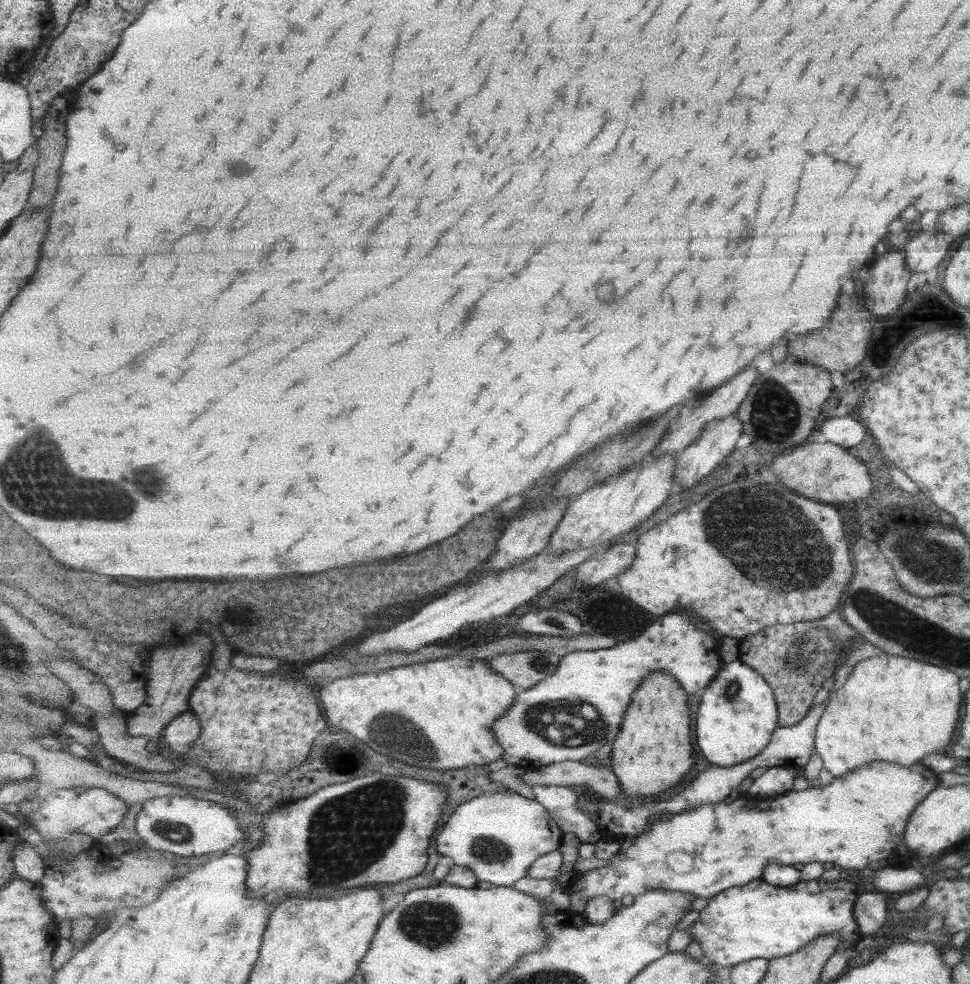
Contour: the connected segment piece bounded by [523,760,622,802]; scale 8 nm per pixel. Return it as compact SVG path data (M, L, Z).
M569 760L549 764L538 770L527 771L523 779L534 788L539 785L554 788L583 784L599 794L604 802L617 800L619 792L622 791L619 778L612 768L597 768L597 762L583 764Z

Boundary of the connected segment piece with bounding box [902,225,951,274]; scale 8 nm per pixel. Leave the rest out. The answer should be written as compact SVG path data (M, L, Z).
M938 225L935 226L936 232L927 232L923 238L911 238L902 248L905 250L905 265L909 273L924 273L936 269L937 264L943 260L947 254L949 246L949 236L937 234Z

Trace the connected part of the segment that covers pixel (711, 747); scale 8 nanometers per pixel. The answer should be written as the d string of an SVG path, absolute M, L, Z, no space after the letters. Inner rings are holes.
M739 659L724 663L701 695L696 716L697 744L707 762L733 766L757 757L777 727L776 704L764 677Z

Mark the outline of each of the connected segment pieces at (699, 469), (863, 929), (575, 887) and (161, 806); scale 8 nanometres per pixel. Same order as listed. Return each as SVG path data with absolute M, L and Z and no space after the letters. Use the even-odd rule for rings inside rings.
M736 415L718 418L709 422L709 425L702 430L701 438L678 454L674 476L675 489L682 487L689 490L697 490L700 481L734 450L733 447L741 432L742 426Z
M863 890L853 903L852 915L860 934L874 938L887 918L887 906L881 893Z
M871 761L857 766L855 771L843 777L833 778L827 785L813 783L807 789L801 791L791 789L773 798L757 800L758 797L753 796L753 800L749 800L749 818L747 818L747 798L737 798L733 802L733 818L729 804L699 806L685 814L673 815L670 820L667 816L659 822L655 820L648 833L639 834L629 848L619 851L610 858L608 865L585 873L577 871L575 881L565 892L581 893L586 901L599 895L609 897L612 901L625 896L635 898L648 890L685 891L701 898L709 898L723 890L732 889L733 886L743 886L754 879L760 879L765 864L770 862L782 865L792 865L796 862L805 864L811 861L821 864L831 862L835 867L877 870L894 865L899 856L907 854L907 847L902 843L907 819L913 813L915 806L939 783L937 774L919 763L911 766L891 766L891 763ZM683 852L690 854L693 865L688 872L675 872L673 868L669 868L671 856Z
M163 796L146 800L137 814L135 828L141 843L150 849L181 856L236 851L246 838L231 809L223 804L193 796Z

